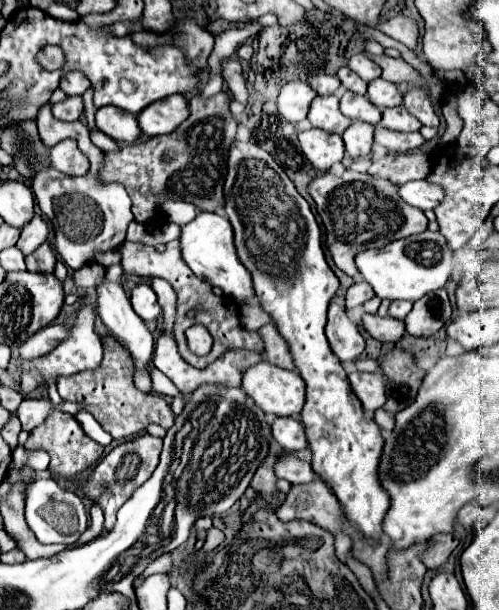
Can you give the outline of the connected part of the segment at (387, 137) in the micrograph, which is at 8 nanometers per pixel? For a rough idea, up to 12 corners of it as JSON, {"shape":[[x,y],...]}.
{"shape":[[375,128],[375,142],[389,152],[409,152],[425,144],[419,132]]}

